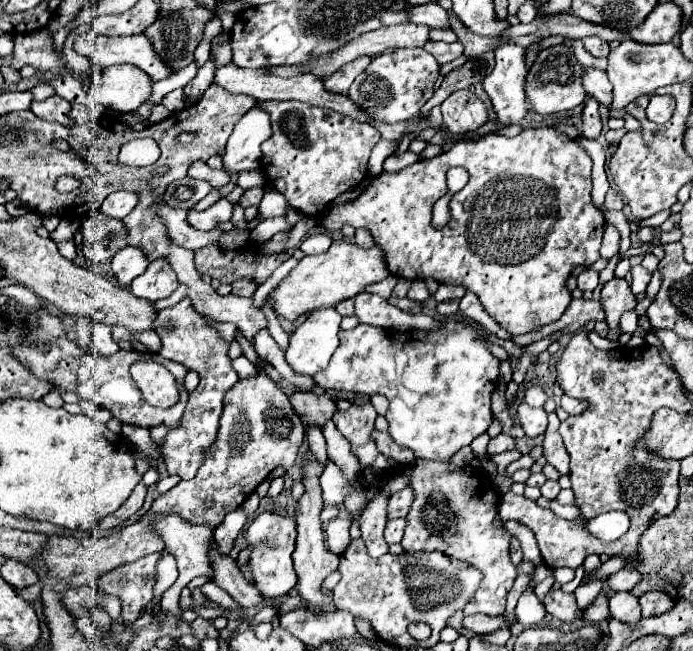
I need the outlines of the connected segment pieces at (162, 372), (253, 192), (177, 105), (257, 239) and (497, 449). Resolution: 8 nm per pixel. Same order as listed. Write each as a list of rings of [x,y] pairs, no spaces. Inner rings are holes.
[[[140,360],[130,369],[132,379],[136,381],[138,389],[146,397],[150,405],[170,407],[178,401],[178,387],[174,377],[168,373],[166,367],[158,365],[153,360]]]
[[[254,187],[254,189],[248,189],[242,197],[240,197],[240,205],[242,207],[258,207],[260,205],[260,201],[262,201],[262,195],[264,195],[264,189],[262,187]]]
[[[176,89],[172,93],[168,93],[164,99],[162,99],[164,107],[170,109],[170,111],[180,111],[186,107],[186,97],[184,97],[184,91],[182,89]]]
[[[272,217],[272,219],[264,219],[256,225],[256,229],[250,233],[250,239],[258,245],[262,245],[264,241],[268,241],[272,235],[276,235],[278,231],[290,231],[292,225],[286,221],[286,217]]]
[[[500,433],[496,437],[490,439],[487,447],[489,455],[495,455],[504,451],[510,451],[515,449],[515,441],[509,435]]]

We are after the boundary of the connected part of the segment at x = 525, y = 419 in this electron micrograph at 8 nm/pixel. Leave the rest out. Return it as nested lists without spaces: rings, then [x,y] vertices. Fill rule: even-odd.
[[[520,403],[518,419],[520,419],[520,425],[522,425],[526,437],[538,437],[548,427],[546,411],[544,409],[534,409],[534,407],[526,405],[526,403]]]

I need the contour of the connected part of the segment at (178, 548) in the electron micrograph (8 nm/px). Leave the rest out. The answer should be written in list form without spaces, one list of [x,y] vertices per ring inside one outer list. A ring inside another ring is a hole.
[[[164,515],[160,519],[154,521],[156,525],[156,531],[164,537],[166,541],[166,549],[170,549],[176,557],[176,563],[178,563],[178,581],[162,595],[162,609],[164,611],[170,611],[172,615],[175,615],[181,620],[181,611],[179,607],[180,591],[198,575],[202,577],[208,577],[208,579],[214,579],[214,571],[212,571],[212,561],[210,561],[210,547],[214,543],[214,527],[202,527],[202,525],[190,525],[188,521],[184,521],[182,517],[178,515]]]

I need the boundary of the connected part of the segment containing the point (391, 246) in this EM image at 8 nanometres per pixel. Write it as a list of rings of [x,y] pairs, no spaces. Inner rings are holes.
[[[536,127],[536,129],[524,129],[520,135],[516,137],[502,137],[496,133],[488,133],[476,141],[468,141],[468,139],[460,139],[452,145],[450,151],[444,151],[432,159],[418,159],[416,163],[400,169],[400,171],[392,171],[386,173],[382,171],[366,189],[364,193],[360,193],[356,199],[350,199],[346,203],[334,203],[324,215],[318,217],[318,225],[328,231],[340,231],[344,225],[352,225],[356,229],[368,229],[370,235],[374,237],[376,245],[380,245],[380,249],[386,255],[386,265],[390,269],[392,275],[396,277],[404,277],[404,279],[426,279],[426,277],[434,277],[440,283],[458,283],[464,285],[468,291],[476,293],[482,307],[498,321],[498,325],[502,329],[506,329],[510,335],[524,335],[530,331],[536,331],[548,323],[554,323],[556,319],[562,317],[562,313],[566,311],[566,307],[572,301],[570,291],[566,289],[566,279],[568,275],[574,271],[574,267],[578,265],[592,265],[594,261],[600,259],[600,243],[602,243],[602,231],[604,231],[604,215],[600,213],[600,209],[596,209],[590,201],[590,191],[592,191],[592,181],[590,181],[590,169],[592,169],[592,159],[586,153],[586,149],[572,137],[568,137],[566,133],[560,133],[556,127]],[[450,167],[464,167],[470,173],[470,181],[466,183],[466,187],[458,193],[452,195],[450,199],[450,221],[440,227],[440,229],[432,229],[432,205],[446,195],[446,171]]]

